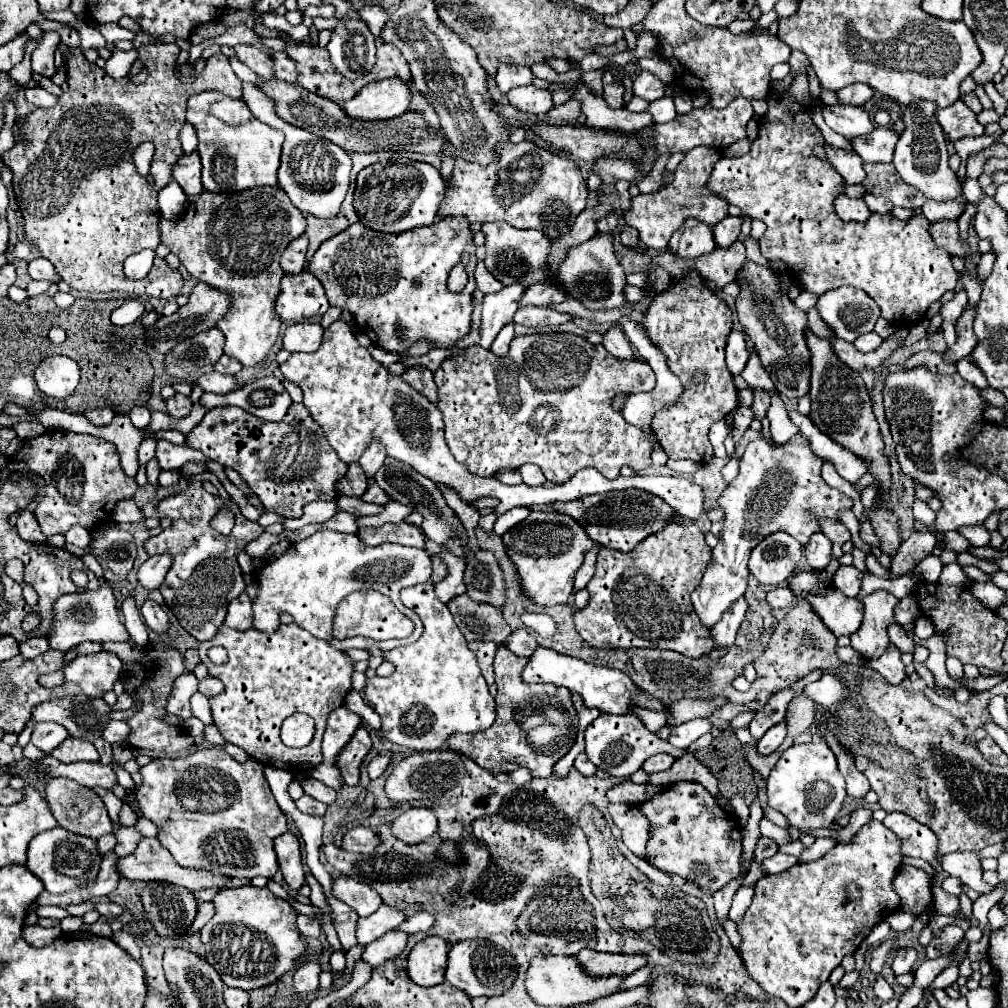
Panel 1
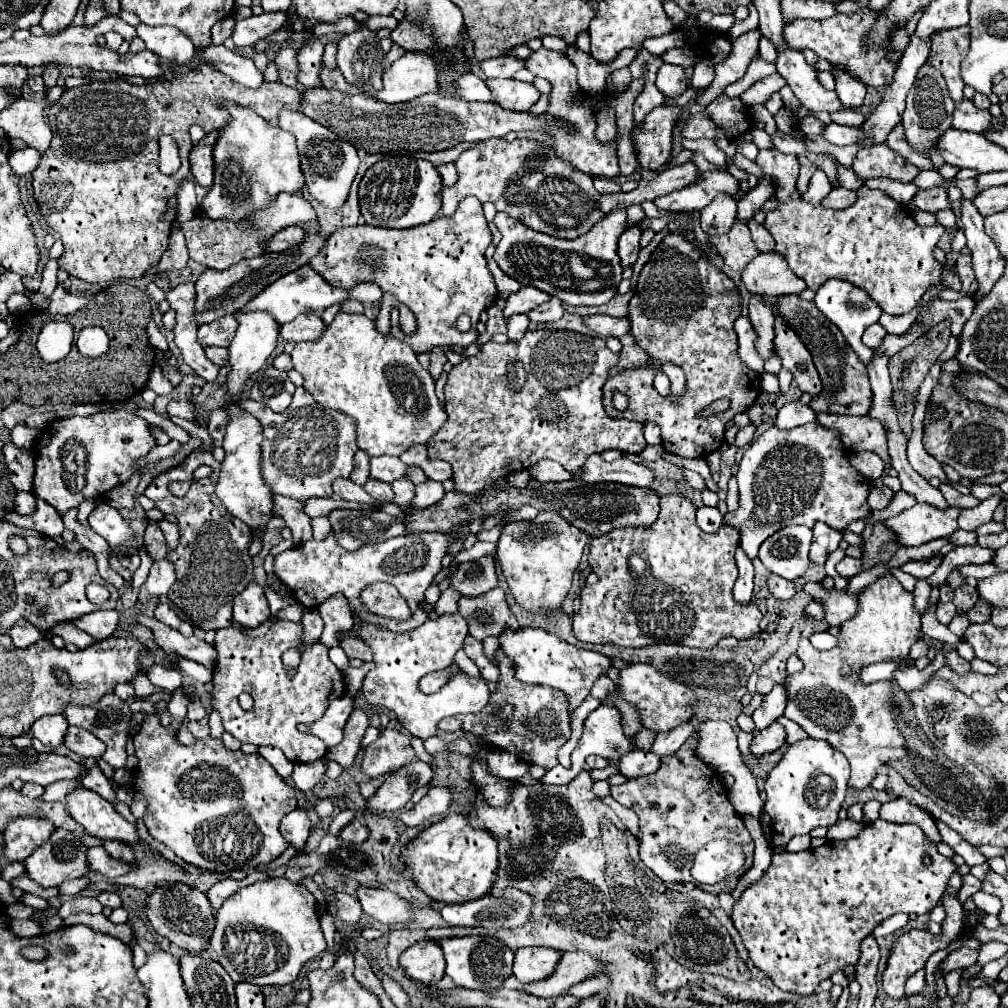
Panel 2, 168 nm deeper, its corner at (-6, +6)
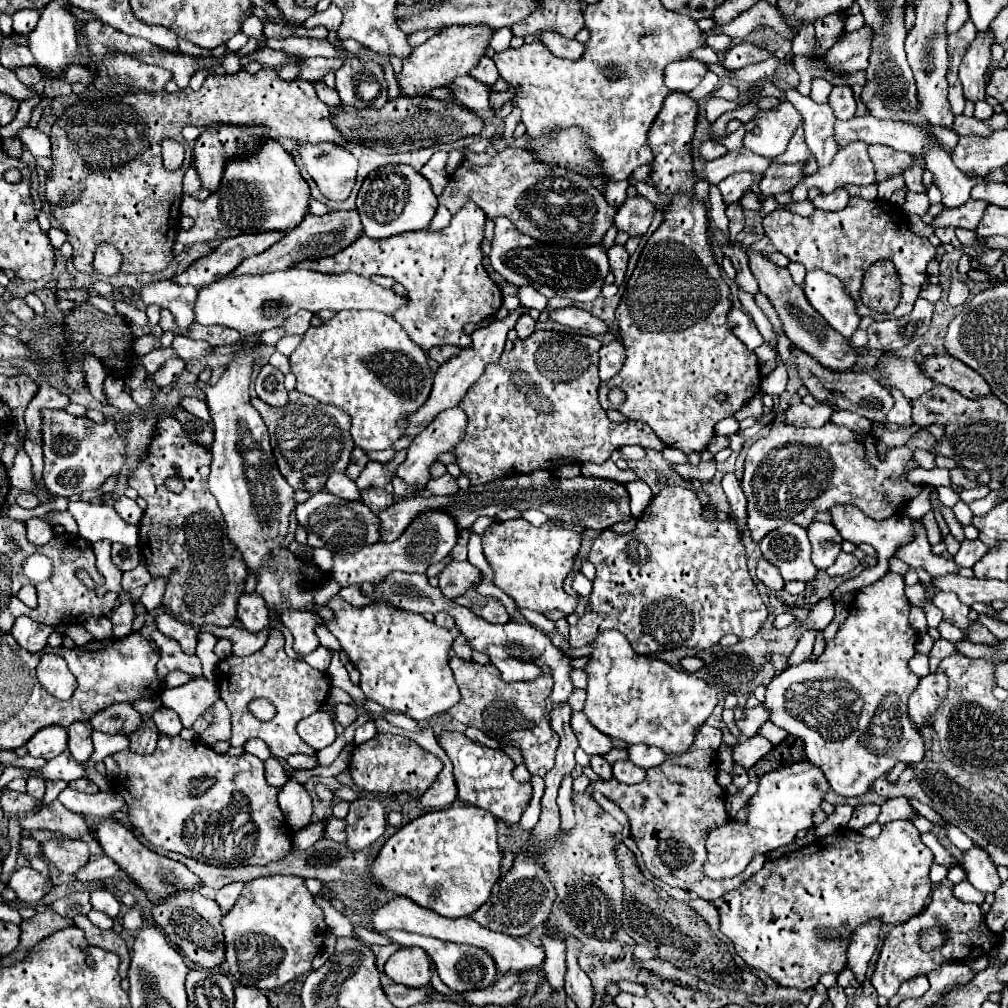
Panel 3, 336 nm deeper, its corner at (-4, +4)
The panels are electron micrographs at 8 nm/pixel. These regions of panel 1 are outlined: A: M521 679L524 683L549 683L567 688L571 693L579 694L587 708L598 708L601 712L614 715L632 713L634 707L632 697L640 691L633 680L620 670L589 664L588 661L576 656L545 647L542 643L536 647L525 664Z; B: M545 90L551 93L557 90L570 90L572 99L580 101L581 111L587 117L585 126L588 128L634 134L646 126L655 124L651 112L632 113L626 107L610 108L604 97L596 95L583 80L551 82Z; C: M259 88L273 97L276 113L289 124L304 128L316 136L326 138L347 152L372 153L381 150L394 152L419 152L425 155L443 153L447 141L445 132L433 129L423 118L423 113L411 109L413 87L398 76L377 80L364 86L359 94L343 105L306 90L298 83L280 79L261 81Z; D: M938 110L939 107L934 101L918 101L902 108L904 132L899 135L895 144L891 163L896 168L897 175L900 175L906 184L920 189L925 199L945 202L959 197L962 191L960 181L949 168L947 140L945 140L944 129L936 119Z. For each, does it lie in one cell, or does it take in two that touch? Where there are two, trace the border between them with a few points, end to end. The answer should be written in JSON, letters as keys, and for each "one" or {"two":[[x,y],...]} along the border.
{"A":"one","B":"one","C":{"two":[[343,105],[342,108],[350,116],[359,119],[387,119],[410,109]]},"D":"one"}

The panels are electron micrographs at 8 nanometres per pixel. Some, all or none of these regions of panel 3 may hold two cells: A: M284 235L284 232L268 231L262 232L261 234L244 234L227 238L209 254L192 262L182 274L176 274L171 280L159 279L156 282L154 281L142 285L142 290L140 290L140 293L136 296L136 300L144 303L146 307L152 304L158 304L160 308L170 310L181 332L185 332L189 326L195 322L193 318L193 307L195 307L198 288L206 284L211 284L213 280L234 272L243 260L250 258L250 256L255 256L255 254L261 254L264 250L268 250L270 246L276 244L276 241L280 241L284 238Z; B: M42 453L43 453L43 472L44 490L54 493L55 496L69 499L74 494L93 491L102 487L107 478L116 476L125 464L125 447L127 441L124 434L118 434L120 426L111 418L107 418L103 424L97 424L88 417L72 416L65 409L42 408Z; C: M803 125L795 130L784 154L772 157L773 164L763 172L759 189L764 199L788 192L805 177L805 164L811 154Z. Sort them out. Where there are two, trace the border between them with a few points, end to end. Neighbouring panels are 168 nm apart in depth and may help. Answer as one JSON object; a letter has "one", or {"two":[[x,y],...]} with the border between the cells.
{"A":{"two":[[171,279],[176,283],[190,284],[197,288]]},"B":"one","C":{"two":[[805,161],[801,160],[792,163],[773,162]]}}

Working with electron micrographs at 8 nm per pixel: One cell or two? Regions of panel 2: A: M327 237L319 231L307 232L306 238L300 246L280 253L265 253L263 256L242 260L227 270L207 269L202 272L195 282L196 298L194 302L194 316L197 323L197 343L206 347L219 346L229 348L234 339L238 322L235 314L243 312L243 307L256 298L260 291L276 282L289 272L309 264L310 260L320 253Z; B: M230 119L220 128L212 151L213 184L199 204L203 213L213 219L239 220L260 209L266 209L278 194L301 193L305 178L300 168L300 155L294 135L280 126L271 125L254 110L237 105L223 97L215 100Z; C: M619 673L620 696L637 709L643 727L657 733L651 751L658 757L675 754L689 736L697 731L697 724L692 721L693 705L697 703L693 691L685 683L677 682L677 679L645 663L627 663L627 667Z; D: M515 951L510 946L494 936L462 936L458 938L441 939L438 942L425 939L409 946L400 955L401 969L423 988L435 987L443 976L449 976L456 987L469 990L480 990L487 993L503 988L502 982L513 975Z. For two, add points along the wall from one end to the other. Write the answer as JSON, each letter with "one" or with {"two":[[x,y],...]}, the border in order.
{"A":{"two":[[234,315],[227,314],[217,317],[212,321],[202,323],[198,327]]},"B":"one","C":{"two":[[691,721],[689,720],[671,729],[657,733]]},"D":{"two":[[439,941],[438,945],[445,959],[445,974]]}}

